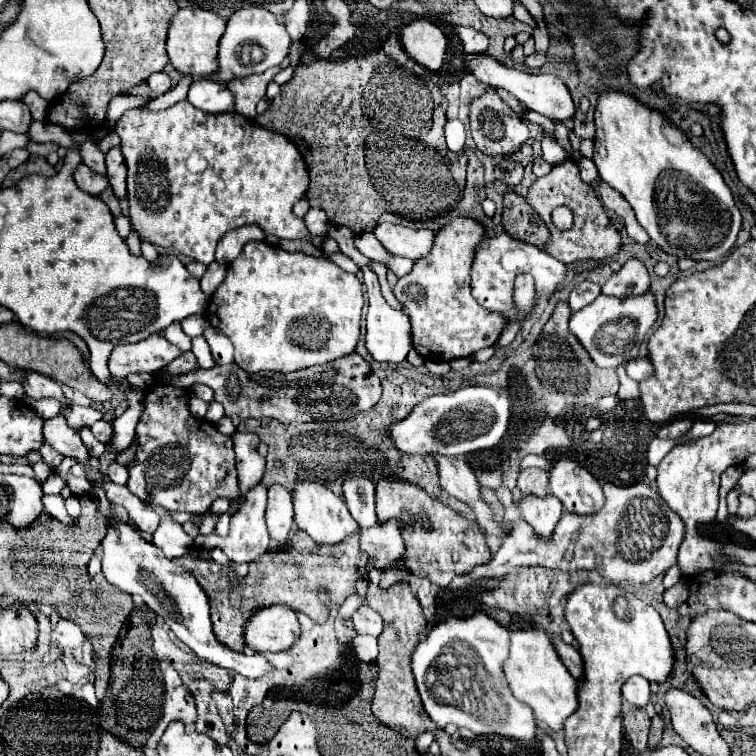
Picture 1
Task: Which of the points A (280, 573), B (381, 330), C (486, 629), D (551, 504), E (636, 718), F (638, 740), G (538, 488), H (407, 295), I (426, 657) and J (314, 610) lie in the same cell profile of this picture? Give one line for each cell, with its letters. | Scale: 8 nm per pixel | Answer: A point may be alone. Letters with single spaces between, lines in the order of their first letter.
A J
B
C I
D
E F
G
H

